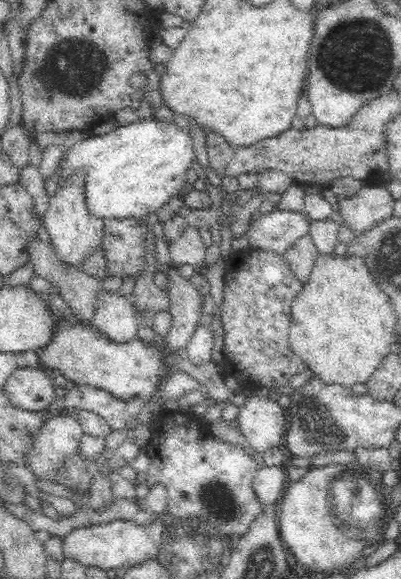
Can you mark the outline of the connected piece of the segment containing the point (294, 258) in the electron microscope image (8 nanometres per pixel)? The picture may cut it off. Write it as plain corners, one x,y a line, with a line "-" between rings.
306,233
298,238
291,247
288,247
282,255
292,272
304,284
310,276
319,252
312,241
312,235

